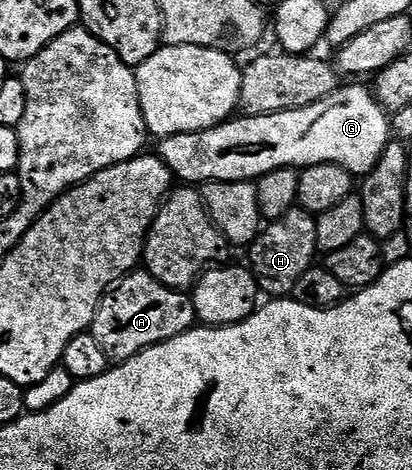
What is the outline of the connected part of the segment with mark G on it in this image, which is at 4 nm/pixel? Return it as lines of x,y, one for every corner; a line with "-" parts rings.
353,81
348,85
338,87
335,93
331,93
323,101
315,101
315,105
307,105
303,109
291,109
290,111
280,111
279,113
267,113
266,115
246,115
242,114
240,117
234,117
227,120
226,123
220,123
218,127
211,129
203,129
195,133
179,133
178,135
169,135
166,139
160,140
155,148
156,154
164,159
166,165
174,176
182,184
185,185
204,185
207,183
248,183
262,179
267,173
275,173
275,169
283,169
284,167
291,167
294,169
304,169
307,167
314,167
315,165
339,165
343,169
347,169
349,174
354,177
364,177
371,173
371,169
375,169
375,165
379,161
379,157
383,157
383,149
391,141
391,119
387,114
381,102
378,101
376,94
372,90
369,91
365,87
360,87
360,82

